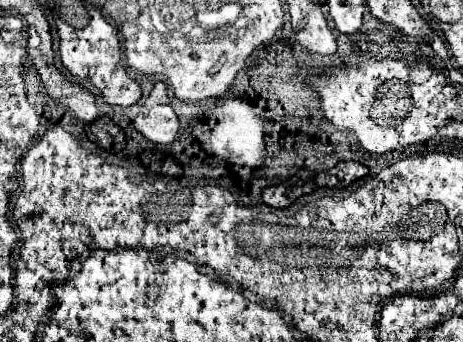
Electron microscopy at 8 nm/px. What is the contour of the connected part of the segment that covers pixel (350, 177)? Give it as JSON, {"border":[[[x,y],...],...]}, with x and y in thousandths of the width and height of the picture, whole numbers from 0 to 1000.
{"border":[[[732,474],[724,497],[728,497],[728,503],[719,503],[719,515],[737,515],[737,520],[732,520],[732,544],[754,538],[754,532],[767,532],[771,520],[784,520],[784,515],[793,515],[793,503],[797,503],[797,497],[793,497],[784,480],[775,480],[775,474]]]}

